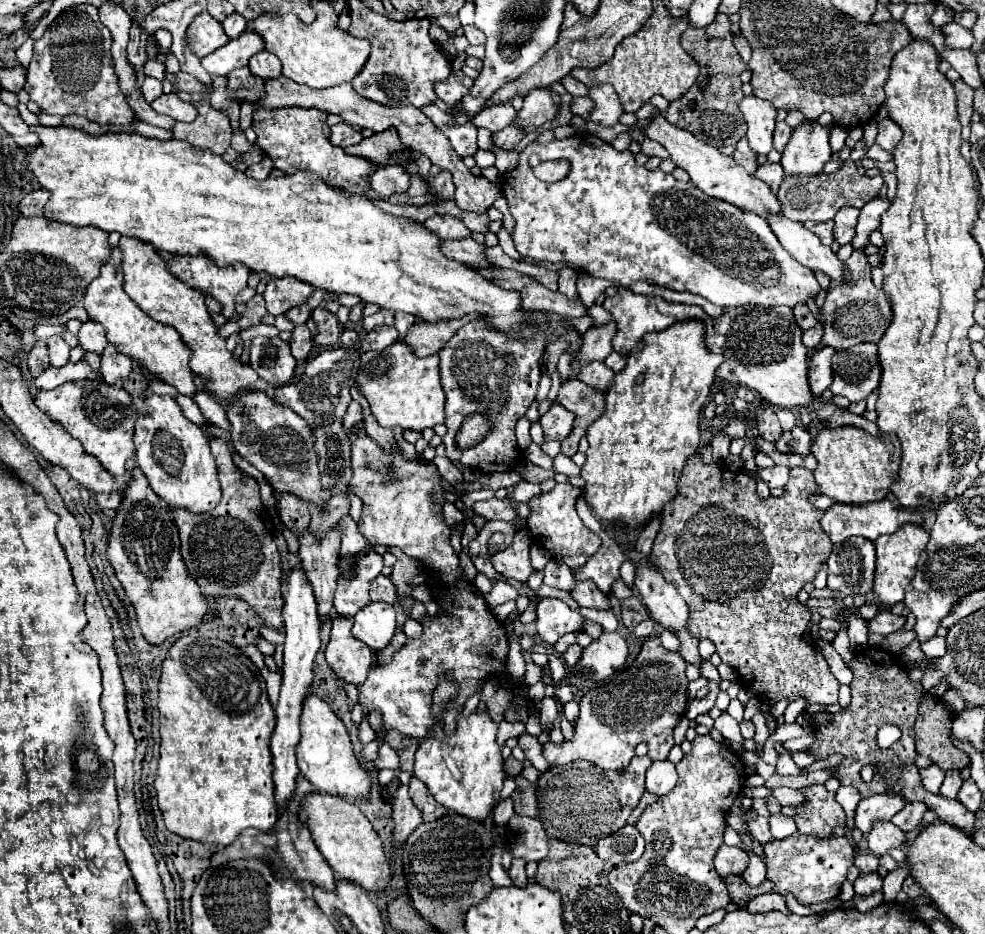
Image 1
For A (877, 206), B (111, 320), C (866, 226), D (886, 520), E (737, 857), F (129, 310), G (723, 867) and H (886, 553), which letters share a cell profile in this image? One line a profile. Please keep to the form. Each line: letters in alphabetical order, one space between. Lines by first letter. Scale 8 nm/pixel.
A C
B F
D
E G
H

